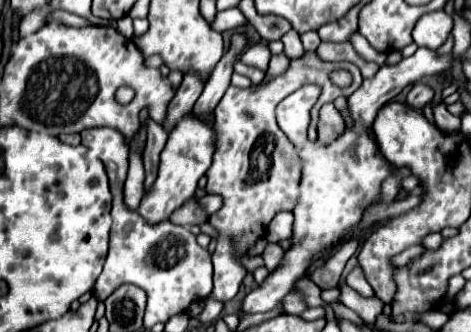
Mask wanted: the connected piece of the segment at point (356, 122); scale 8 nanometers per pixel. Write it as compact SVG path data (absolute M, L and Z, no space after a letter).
M417 49L411 57L403 59L401 63L397 65L385 65L377 71L377 75L369 77L369 79L363 79L361 87L351 93L347 97L347 115L351 117L351 123L347 121L347 117L343 115L345 119L345 131L333 139L331 143L323 143L321 139L317 141L305 141L303 145L297 145L297 155L301 159L301 183L299 183L299 199L297 199L297 205L293 209L293 215L295 215L295 225L293 225L293 237L291 237L291 247L285 251L283 259L281 259L281 265L271 271L267 275L267 279L257 287L253 289L245 301L243 301L243 311L245 313L267 313L267 311L273 311L281 299L289 293L289 289L293 289L293 285L303 279L307 273L311 273L311 269L317 265L319 261L319 253L323 251L329 251L331 247L335 247L337 243L343 241L343 235L353 229L355 225L359 225L363 221L363 215L365 211L375 205L379 199L381 199L381 183L393 175L395 171L395 165L391 165L379 151L375 139L371 137L371 125L373 125L373 119L377 115L377 111L387 103L391 101L395 95L399 95L399 91L403 87L407 87L409 83L415 83L419 81L421 77L425 75L441 75L441 73L447 73L449 67L453 63L453 55L445 55L445 57L437 57L435 51L431 49Z

